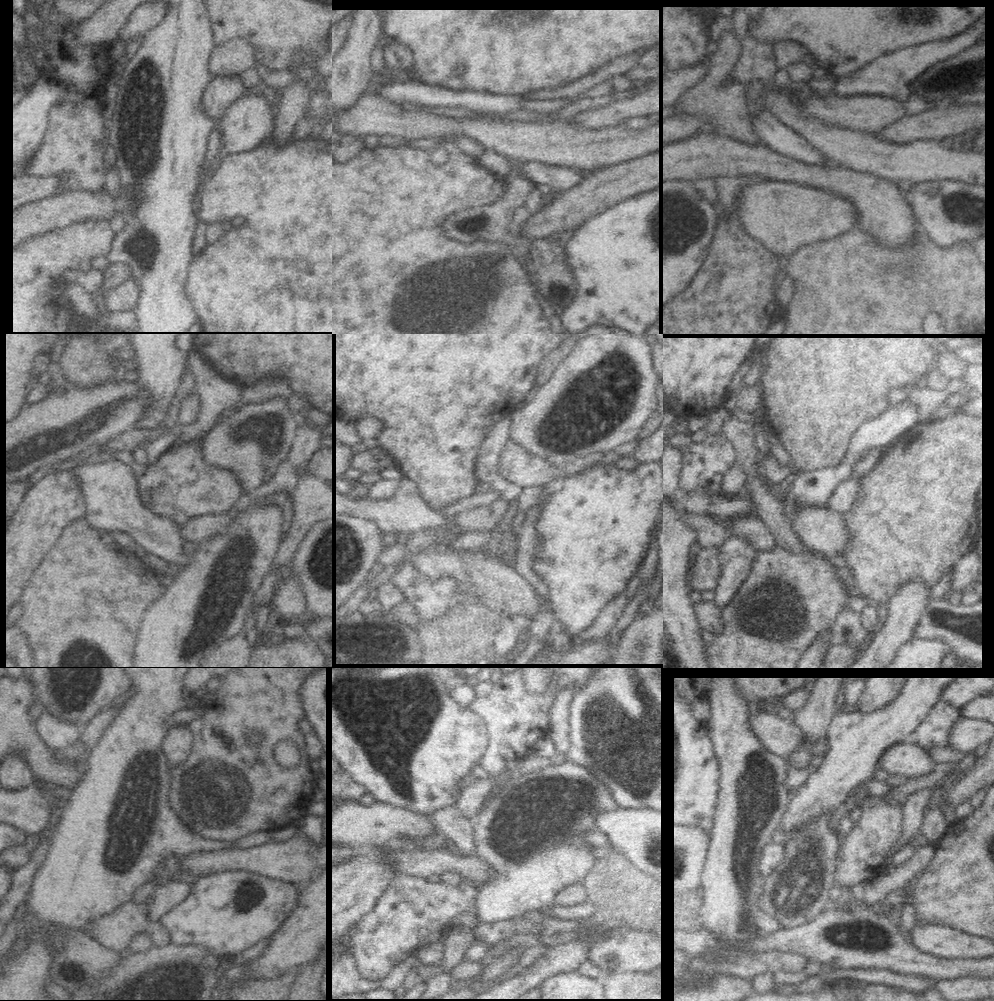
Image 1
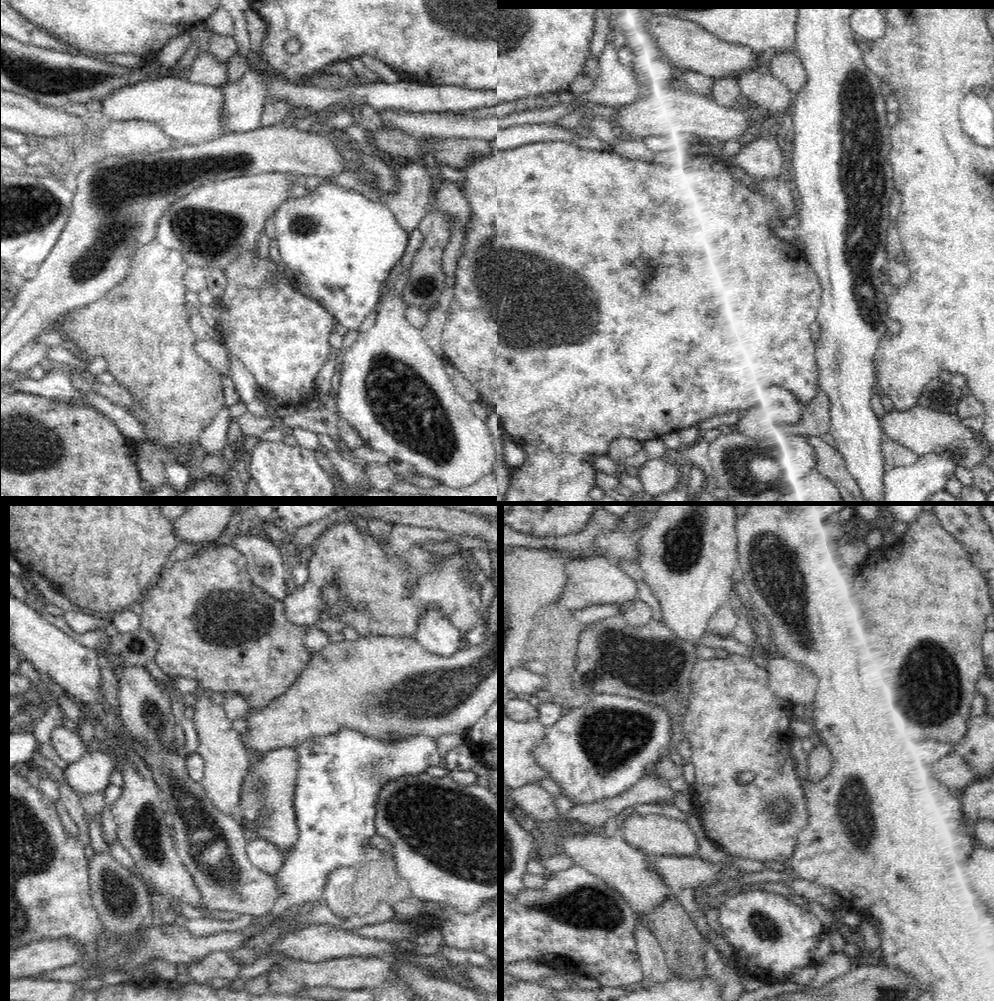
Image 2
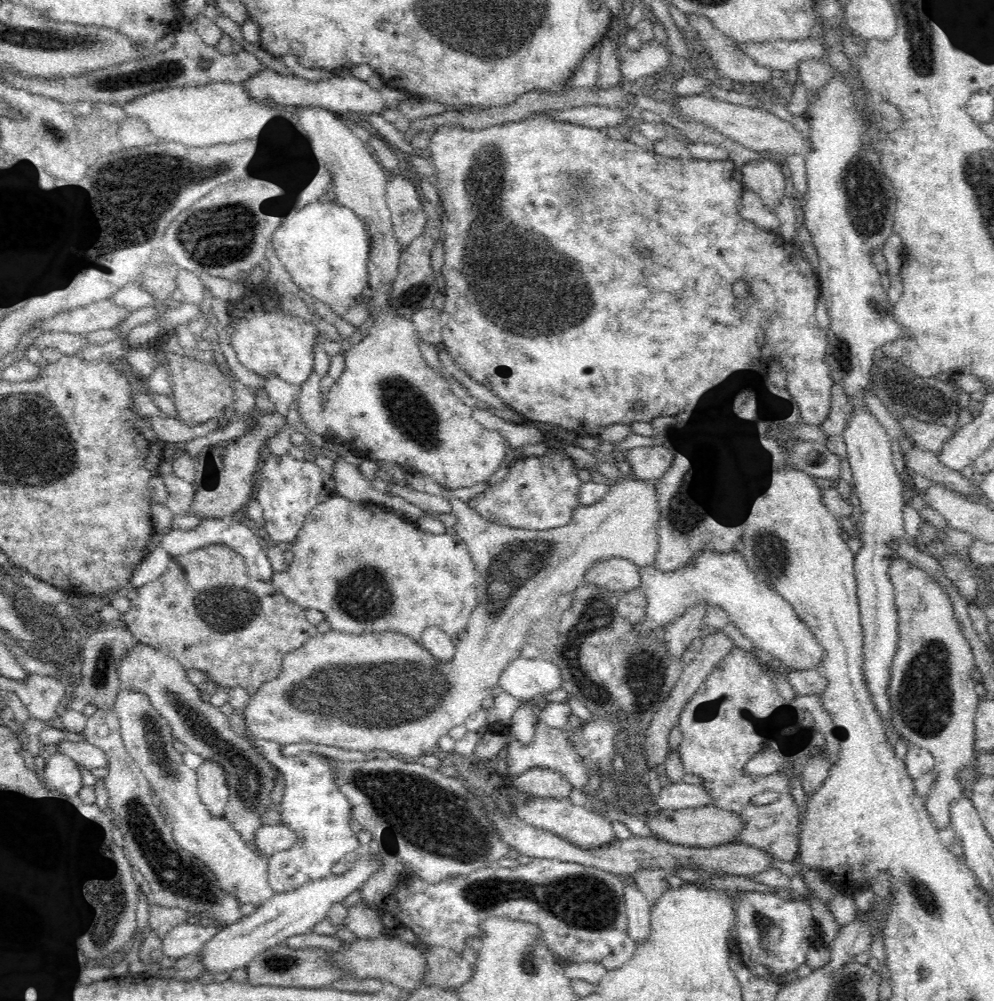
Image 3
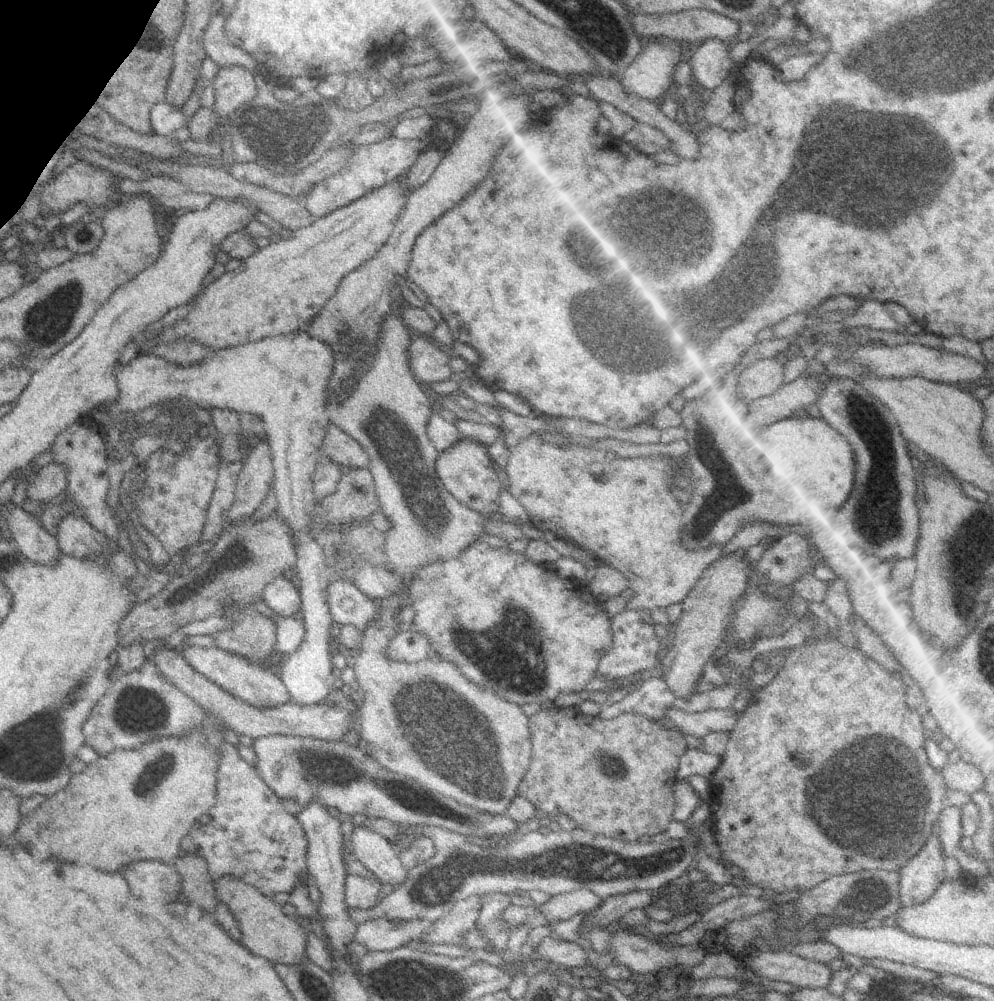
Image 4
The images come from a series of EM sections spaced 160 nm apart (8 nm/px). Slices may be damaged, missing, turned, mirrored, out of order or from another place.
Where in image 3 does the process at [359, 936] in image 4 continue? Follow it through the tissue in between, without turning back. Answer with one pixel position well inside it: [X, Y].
[241, 873]

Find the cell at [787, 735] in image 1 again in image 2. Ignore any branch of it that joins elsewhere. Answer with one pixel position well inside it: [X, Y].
[389, 687]

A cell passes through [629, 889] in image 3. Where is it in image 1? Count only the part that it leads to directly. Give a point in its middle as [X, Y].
[343, 978]

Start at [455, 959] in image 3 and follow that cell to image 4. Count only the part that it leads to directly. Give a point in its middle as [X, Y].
[196, 887]

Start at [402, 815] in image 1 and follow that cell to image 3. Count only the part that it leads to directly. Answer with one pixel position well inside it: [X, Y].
[698, 827]

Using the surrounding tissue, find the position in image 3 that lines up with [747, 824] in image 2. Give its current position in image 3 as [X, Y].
[739, 814]

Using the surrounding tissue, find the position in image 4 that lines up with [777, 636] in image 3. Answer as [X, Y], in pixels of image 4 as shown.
[200, 390]

